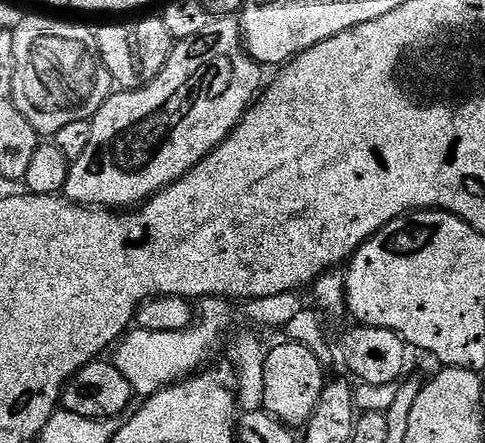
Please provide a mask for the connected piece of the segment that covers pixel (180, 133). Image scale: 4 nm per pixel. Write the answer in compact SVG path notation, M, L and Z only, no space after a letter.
M210 17L203 32L182 38L174 45L163 72L159 72L151 84L138 90L110 93L103 108L99 108L91 120L91 140L83 156L70 165L64 197L78 206L108 208L114 212L140 206L191 172L191 168L195 168L222 140L229 137L258 97L263 86L261 74L262 67L245 50L240 17Z

